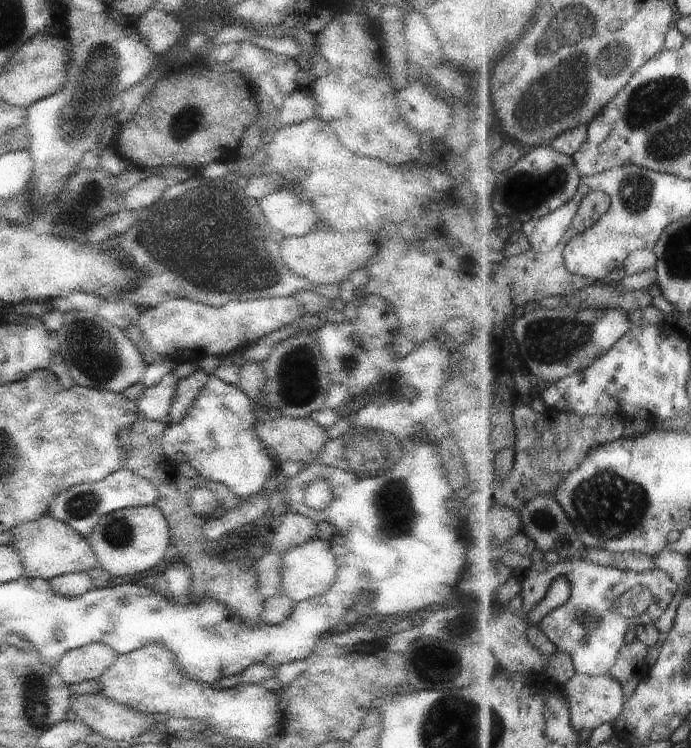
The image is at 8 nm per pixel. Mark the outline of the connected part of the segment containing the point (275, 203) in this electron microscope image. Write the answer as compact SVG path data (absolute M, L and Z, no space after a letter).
M274 190L259 200L262 212L276 237L299 237L314 230L317 215L309 202L292 191Z

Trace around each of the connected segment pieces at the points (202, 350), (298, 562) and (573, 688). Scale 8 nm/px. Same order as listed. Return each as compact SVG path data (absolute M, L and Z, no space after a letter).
M293 296L230 301L221 307L187 298L169 298L158 306L142 310L135 323L158 355L173 358L177 364L181 362L198 364L202 358L212 354L230 354L232 351L248 348L266 334L294 322L303 314L302 305Z
M316 538L307 543L296 544L283 553L282 590L295 603L322 596L337 581L338 569L336 557L327 540Z
M576 673L563 689L572 710L573 725L580 730L596 730L598 726L613 723L625 711L627 694L622 681L610 675L591 675L588 673Z

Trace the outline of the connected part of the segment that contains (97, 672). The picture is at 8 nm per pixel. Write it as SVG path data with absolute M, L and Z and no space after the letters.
M92 643L69 650L56 670L66 684L78 684L92 678L99 679L119 656L110 645Z

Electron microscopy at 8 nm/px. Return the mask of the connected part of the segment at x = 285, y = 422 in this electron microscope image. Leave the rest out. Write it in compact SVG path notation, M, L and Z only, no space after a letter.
M260 414L256 430L263 445L273 454L276 461L291 461L309 465L318 461L323 453L325 444L330 440L328 432L320 426L313 416L310 417L285 417L281 415L272 419L265 414Z

